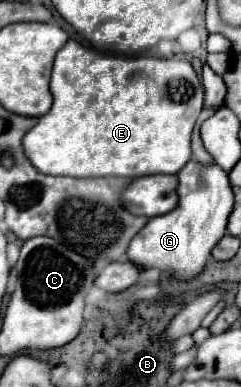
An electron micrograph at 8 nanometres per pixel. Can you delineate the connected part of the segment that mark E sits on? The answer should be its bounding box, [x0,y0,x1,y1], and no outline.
[23,39,205,177]

